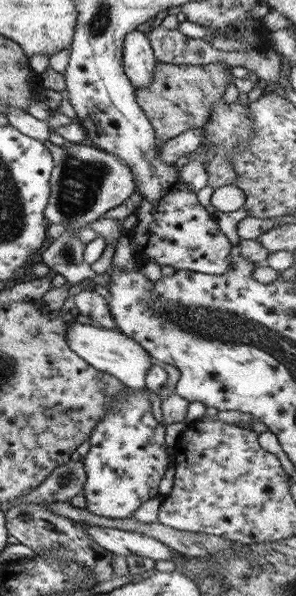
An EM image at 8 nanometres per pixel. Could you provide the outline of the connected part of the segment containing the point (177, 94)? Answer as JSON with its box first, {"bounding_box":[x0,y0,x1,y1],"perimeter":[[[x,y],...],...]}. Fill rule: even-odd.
{"bounding_box":[134,61,233,145],"perimeter":[[[217,61],[208,65],[172,65],[166,62],[156,62],[153,69],[153,80],[146,87],[134,90],[135,102],[150,122],[158,145],[181,135],[188,130],[199,130],[210,115],[210,108],[226,89],[228,83],[233,83],[233,76],[224,74],[222,66]]]}

